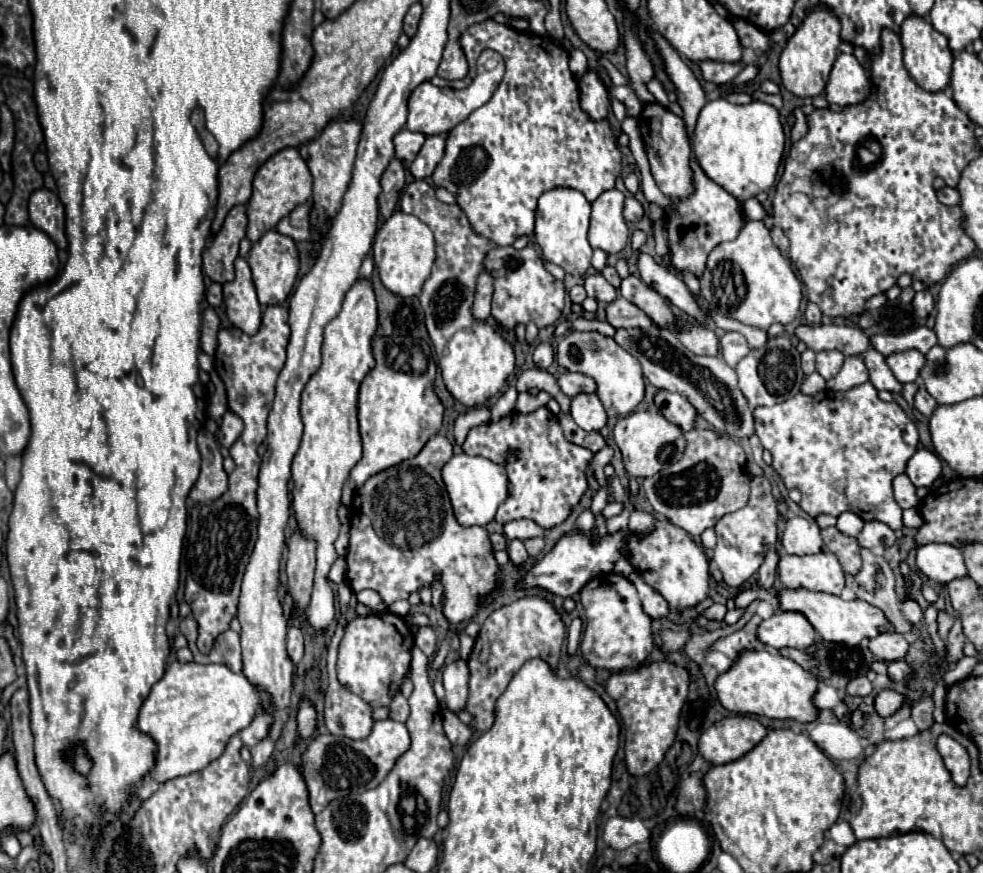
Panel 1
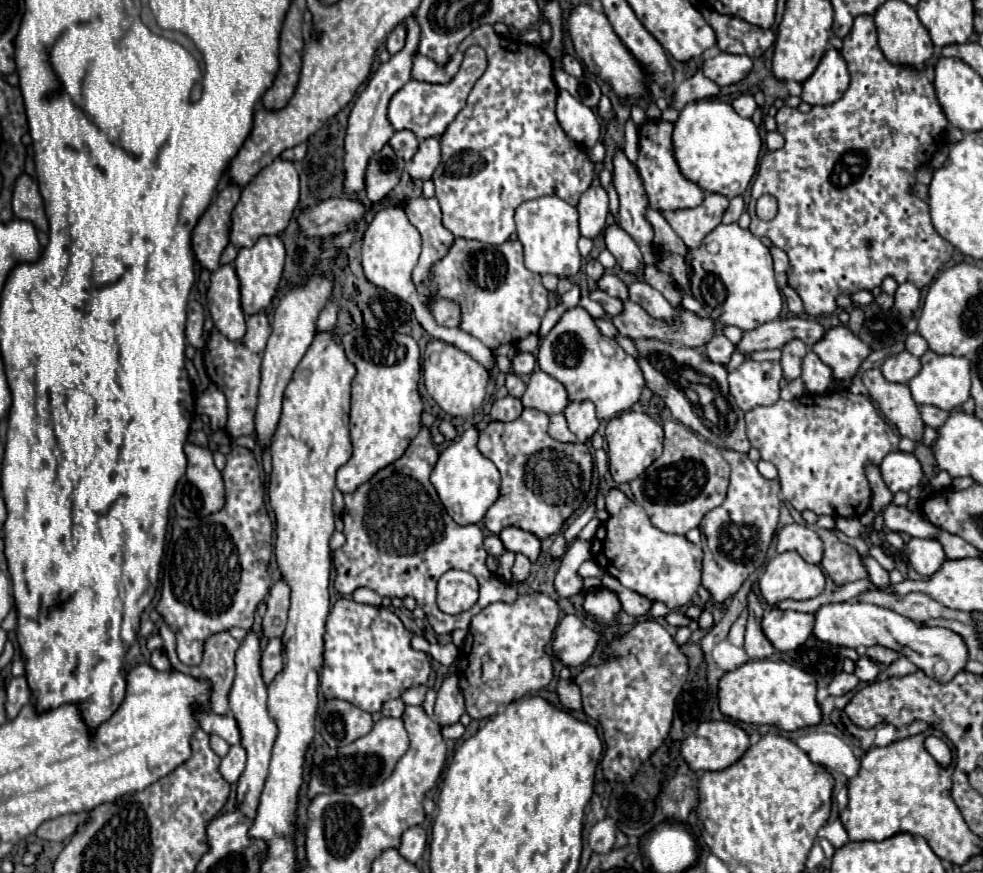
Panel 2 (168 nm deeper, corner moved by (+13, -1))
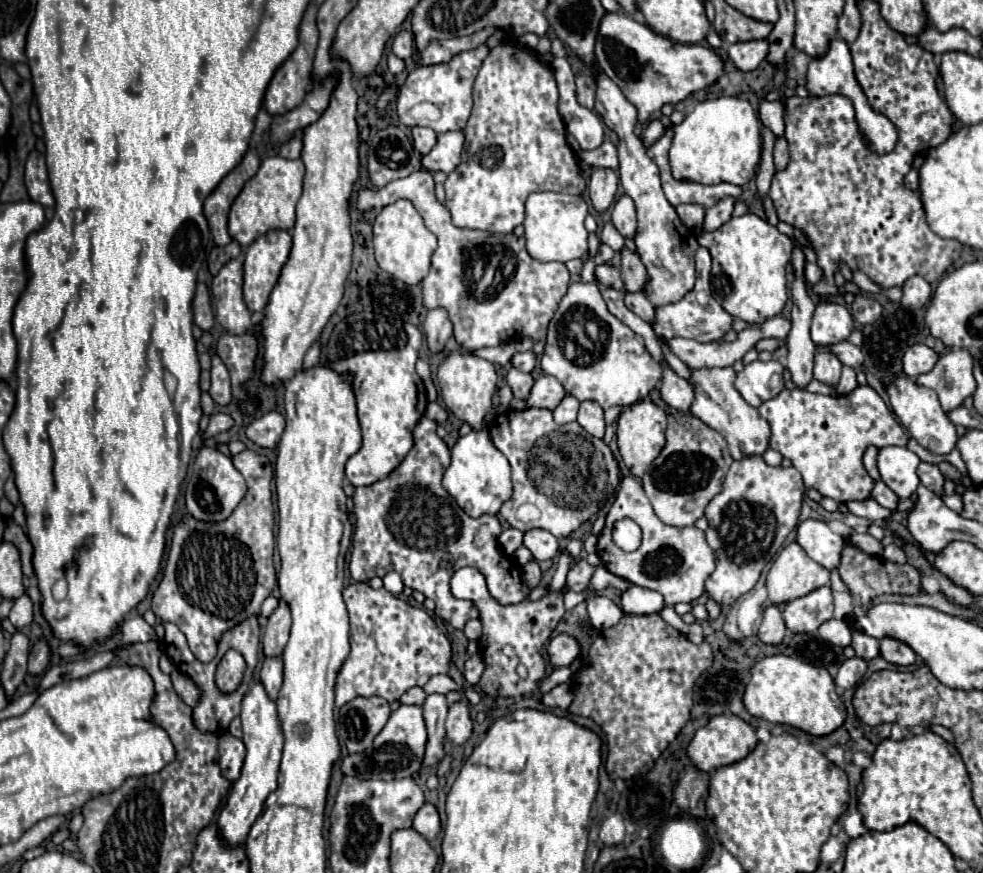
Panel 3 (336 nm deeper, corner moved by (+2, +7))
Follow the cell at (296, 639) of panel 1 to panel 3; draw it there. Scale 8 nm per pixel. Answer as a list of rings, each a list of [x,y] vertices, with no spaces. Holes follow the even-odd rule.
[[[267,657],[261,667],[261,683],[271,699],[277,699],[277,693],[283,683],[283,659],[281,657]]]

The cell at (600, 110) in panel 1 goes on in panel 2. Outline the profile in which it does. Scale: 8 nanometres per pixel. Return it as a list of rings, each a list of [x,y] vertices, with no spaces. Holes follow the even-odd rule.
[[[558,91],[556,117],[564,133],[580,147],[592,149],[600,137],[600,123],[596,113],[568,91]]]

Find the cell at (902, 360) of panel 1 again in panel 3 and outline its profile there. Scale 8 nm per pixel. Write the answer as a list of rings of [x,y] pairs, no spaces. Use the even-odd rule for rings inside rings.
[[[917,343],[917,345],[909,347],[903,355],[903,371],[905,371],[905,375],[915,379],[921,373],[931,371],[933,365],[937,363],[937,359],[939,359],[939,355],[931,347]]]

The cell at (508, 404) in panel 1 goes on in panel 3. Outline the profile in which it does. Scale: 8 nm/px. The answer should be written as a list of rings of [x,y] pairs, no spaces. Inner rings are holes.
[[[471,431],[459,437],[451,449],[451,465],[443,475],[443,487],[457,501],[457,505],[471,517],[481,517],[483,513],[495,515],[501,505],[511,497],[511,467],[507,457],[491,443],[489,431]]]

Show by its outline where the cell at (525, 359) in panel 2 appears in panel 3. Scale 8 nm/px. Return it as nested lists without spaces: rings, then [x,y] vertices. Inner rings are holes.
[[[533,351],[515,353],[515,357],[511,359],[511,363],[513,363],[513,367],[517,367],[517,369],[521,369],[521,371],[531,373],[531,371],[533,371],[533,367],[535,367],[535,363],[537,363],[537,357],[535,357],[535,353],[533,353]]]

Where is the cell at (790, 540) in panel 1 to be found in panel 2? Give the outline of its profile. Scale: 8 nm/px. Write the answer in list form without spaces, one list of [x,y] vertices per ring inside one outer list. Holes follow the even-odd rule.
[[[798,523],[786,525],[778,533],[776,549],[778,553],[796,551],[798,555],[802,555],[806,563],[812,563],[812,565],[820,565],[822,561],[822,539],[814,529],[806,525],[798,525]]]

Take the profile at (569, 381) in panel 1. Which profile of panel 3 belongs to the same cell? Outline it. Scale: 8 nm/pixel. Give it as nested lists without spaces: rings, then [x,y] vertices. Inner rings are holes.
[[[541,375],[527,399],[529,407],[539,407],[539,409],[555,409],[567,393],[563,391],[563,385],[553,377],[553,375]]]

